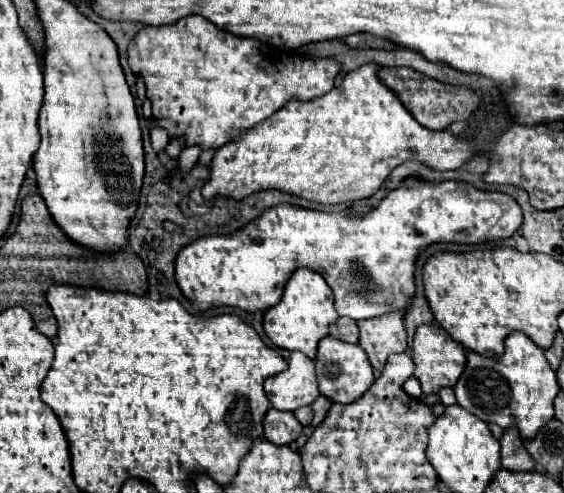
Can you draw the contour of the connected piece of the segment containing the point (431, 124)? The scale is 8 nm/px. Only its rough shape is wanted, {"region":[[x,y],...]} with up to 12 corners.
{"region":[[407,67],[379,79],[427,129],[465,121],[479,97]]}

